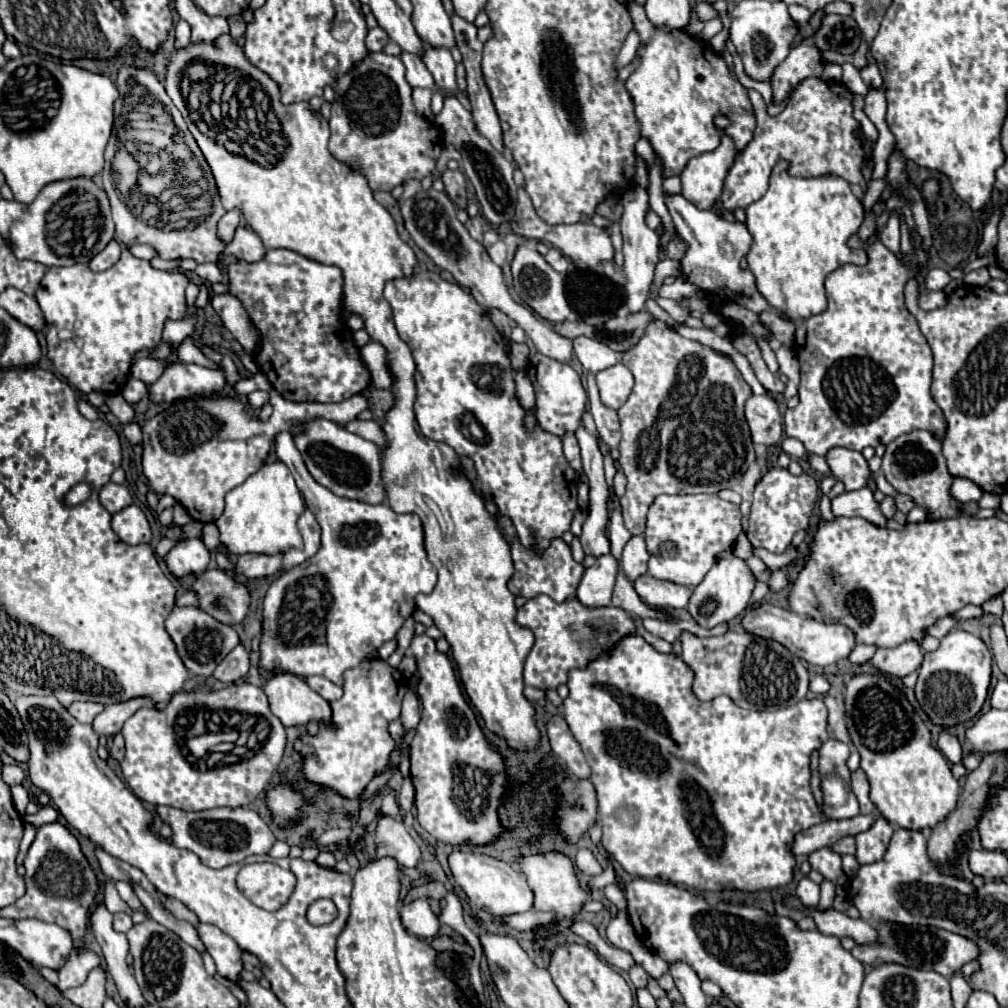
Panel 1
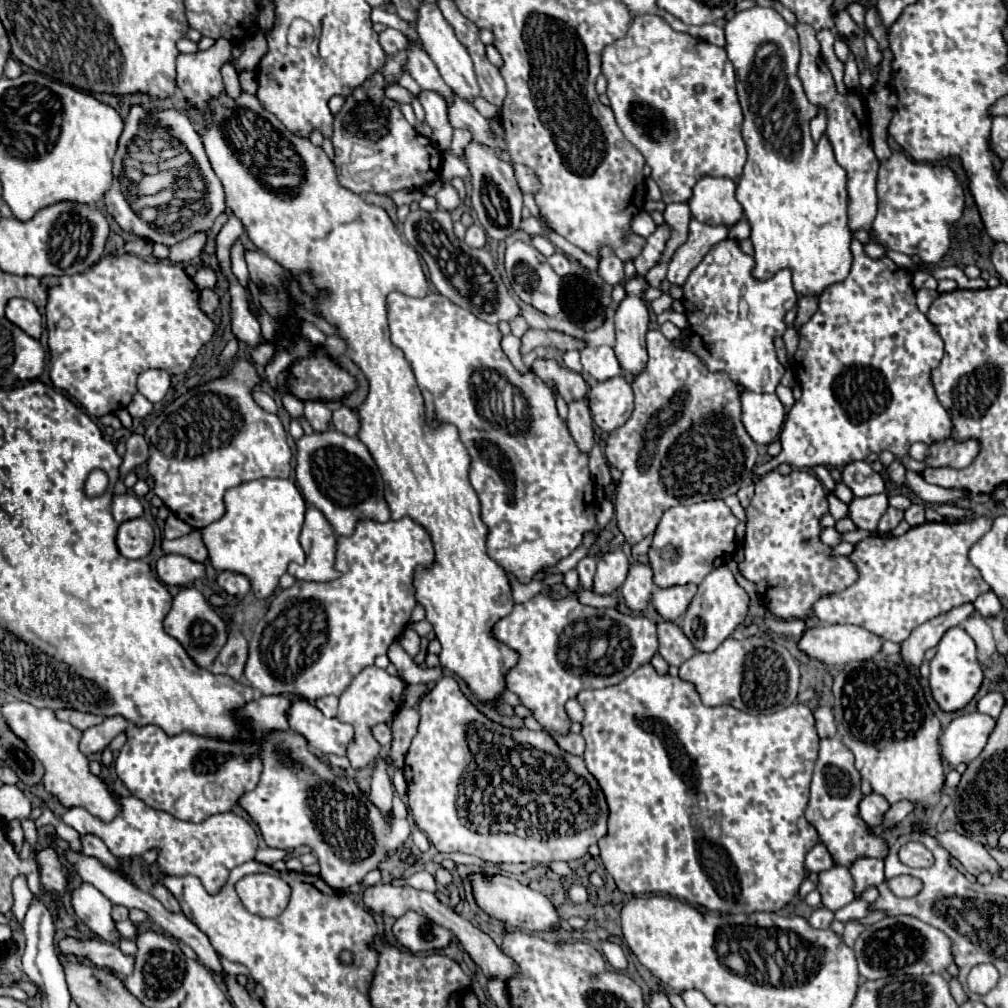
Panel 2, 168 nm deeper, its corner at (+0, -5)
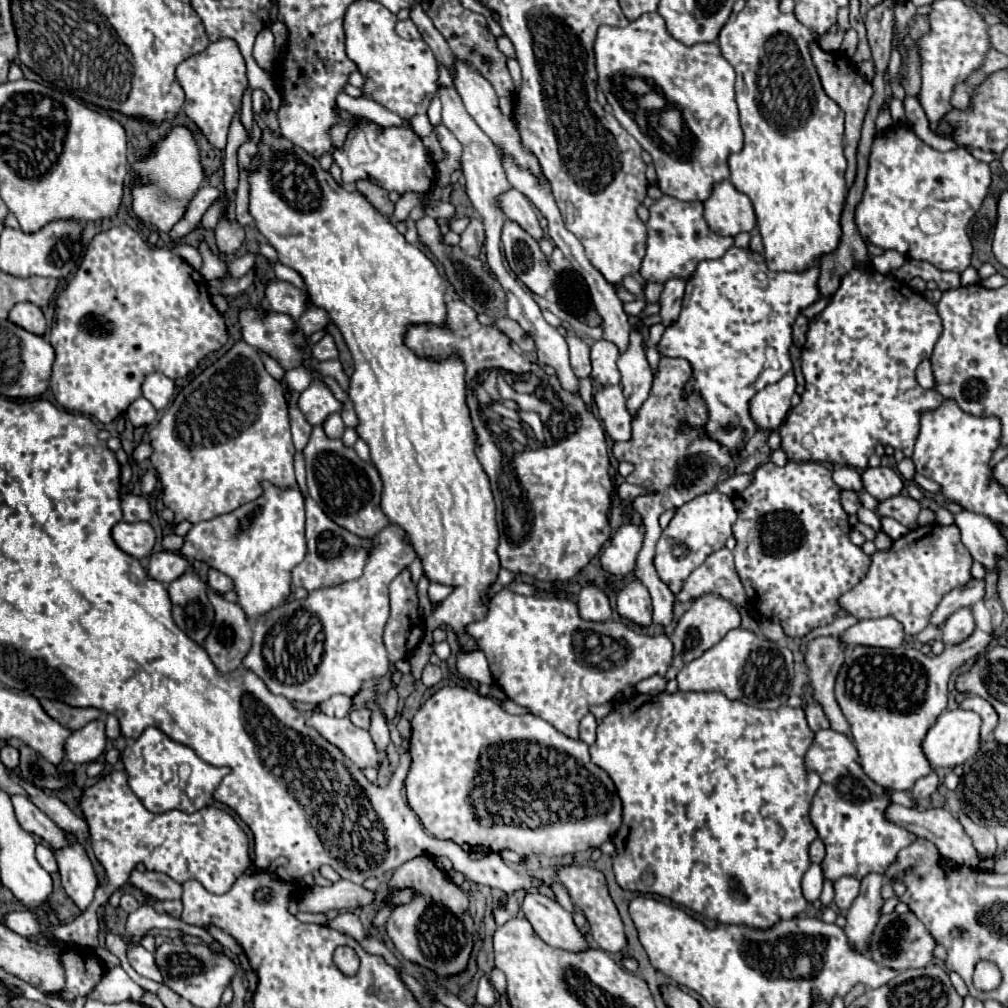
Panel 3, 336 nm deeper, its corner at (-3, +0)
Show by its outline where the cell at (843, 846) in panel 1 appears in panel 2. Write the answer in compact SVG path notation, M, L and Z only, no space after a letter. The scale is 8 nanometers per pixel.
M818 842L808 854L806 854L806 870L808 872L824 872L824 870L830 870L834 866L832 862L832 856L828 854L826 846L822 842Z

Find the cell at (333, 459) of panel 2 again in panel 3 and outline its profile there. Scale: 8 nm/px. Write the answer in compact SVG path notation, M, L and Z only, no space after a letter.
M313 427L303 455L307 461L309 497L327 513L327 517L363 539L373 537L377 531L389 525L389 519L381 511L383 483L373 463L363 461L355 449L347 447L341 439L327 437L321 427Z

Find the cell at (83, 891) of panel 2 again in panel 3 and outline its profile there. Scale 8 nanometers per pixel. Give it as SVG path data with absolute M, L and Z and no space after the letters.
M69 835L69 839L71 847L55 851L55 857L59 863L63 889L75 901L75 905L85 911L85 907L89 907L95 897L99 881L83 845L73 835Z

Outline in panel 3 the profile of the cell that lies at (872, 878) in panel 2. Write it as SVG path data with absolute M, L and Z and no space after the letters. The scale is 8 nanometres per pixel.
M869 873L867 877L863 877L859 897L851 903L847 911L845 935L849 943L861 953L867 953L869 937L879 921L879 909L883 905L881 885L883 877L879 873Z

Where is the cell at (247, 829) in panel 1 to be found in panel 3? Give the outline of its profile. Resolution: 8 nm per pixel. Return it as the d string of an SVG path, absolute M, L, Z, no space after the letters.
M113 771L113 773L105 775L93 787L87 787L77 803L77 809L89 825L89 831L91 831L89 841L93 845L93 851L109 875L109 885L99 887L99 891L95 893L95 899L93 899L95 909L99 905L107 903L109 895L129 879L129 875L137 867L137 863L145 863L147 871L165 873L171 879L175 879L177 883L197 879L207 891L217 893L217 895L227 893L231 889L231 885L235 883L235 879L241 873L245 873L245 869L249 869L253 865L253 859L249 857L249 839L247 839L245 831L239 827L239 823L227 811L217 809L217 807L203 807L201 811L191 813L191 815L183 813L183 811L167 811L167 813L155 815L149 809L145 809L145 805L139 801L139 797L131 791L125 771Z

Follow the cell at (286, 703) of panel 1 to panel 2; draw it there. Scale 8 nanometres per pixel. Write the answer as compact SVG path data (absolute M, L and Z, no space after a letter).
M308 700L292 702L288 722L290 730L300 732L316 754L346 756L346 748L354 742L354 730L350 724L342 724L338 718L326 718Z

